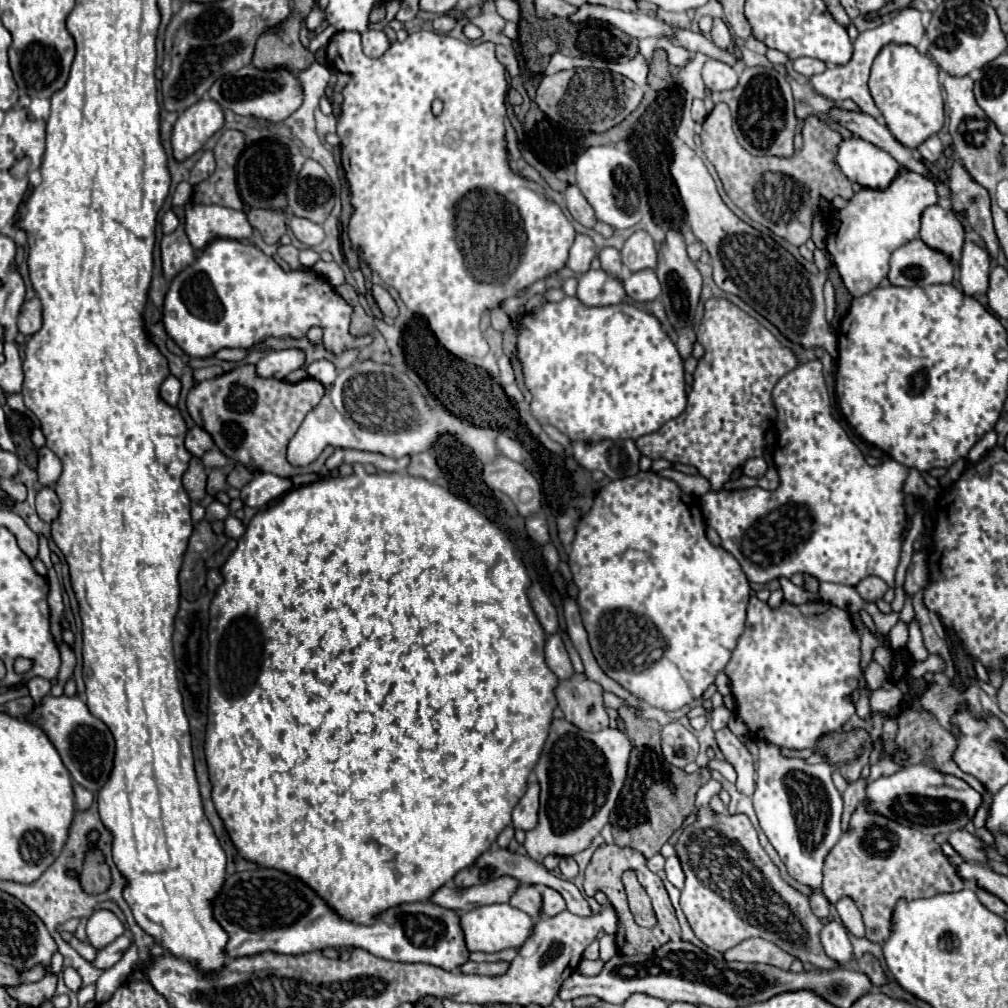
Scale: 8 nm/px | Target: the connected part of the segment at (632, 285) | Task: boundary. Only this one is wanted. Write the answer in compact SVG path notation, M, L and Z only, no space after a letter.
M641 270L639 274L631 274L623 280L623 288L633 302L653 302L659 298L659 280L655 278L655 270Z

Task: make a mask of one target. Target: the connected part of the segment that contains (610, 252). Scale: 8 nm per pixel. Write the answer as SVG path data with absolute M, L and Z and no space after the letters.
M603 248L599 252L599 260L601 260L601 268L611 276L611 278L621 278L621 270L623 270L623 264L621 264L621 258L619 258L619 252L615 248Z

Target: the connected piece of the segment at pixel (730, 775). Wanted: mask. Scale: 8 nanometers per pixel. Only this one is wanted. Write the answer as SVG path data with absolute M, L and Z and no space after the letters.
M715 759L711 760L708 764L708 769L713 769L719 771L724 778L730 782L735 782L737 779L736 772L734 771L733 766L727 761L717 761Z

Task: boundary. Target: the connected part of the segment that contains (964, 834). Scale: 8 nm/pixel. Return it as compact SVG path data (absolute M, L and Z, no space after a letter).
M955 830L953 834L949 834L947 840L965 860L969 862L985 862L985 846L981 844L979 838L975 838L973 834L969 834L967 830Z

